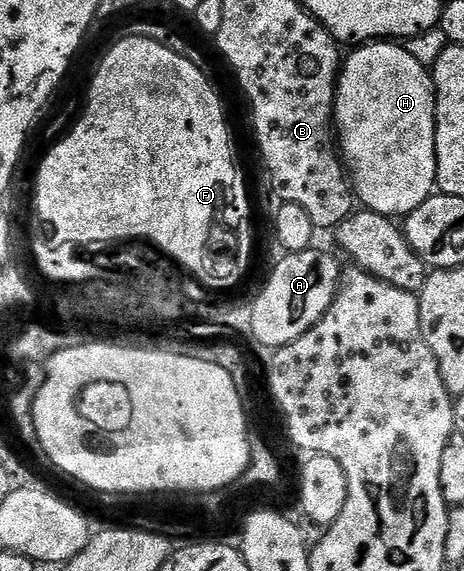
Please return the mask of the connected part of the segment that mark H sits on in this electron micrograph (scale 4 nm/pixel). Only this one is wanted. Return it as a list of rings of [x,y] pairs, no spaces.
[[[364,42],[352,53],[345,55],[342,60],[342,67],[336,82],[336,106],[334,109],[334,128],[338,133],[338,148],[342,153],[343,163],[350,177],[350,183],[354,189],[354,196],[360,200],[365,209],[369,212],[377,212],[383,216],[403,218],[411,214],[422,202],[433,195],[436,188],[436,88],[432,84],[432,73],[422,62],[414,58],[404,46],[396,42]]]

